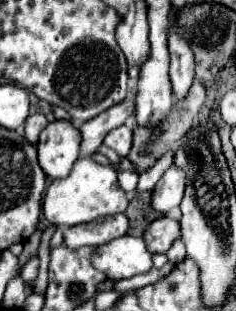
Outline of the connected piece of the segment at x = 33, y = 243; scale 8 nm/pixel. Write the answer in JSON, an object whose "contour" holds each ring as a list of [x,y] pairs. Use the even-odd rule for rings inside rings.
{"contour":[[[37,228],[35,233],[33,233],[33,235],[31,235],[31,237],[29,237],[29,239],[27,239],[27,241],[25,241],[25,243],[23,244],[24,246],[23,252],[18,257],[19,266],[21,270],[23,268],[23,265],[25,265],[25,263],[31,257],[33,257],[33,255],[37,256],[37,251],[39,248],[40,240],[41,240],[41,235],[42,235],[42,231],[39,228]]]}

